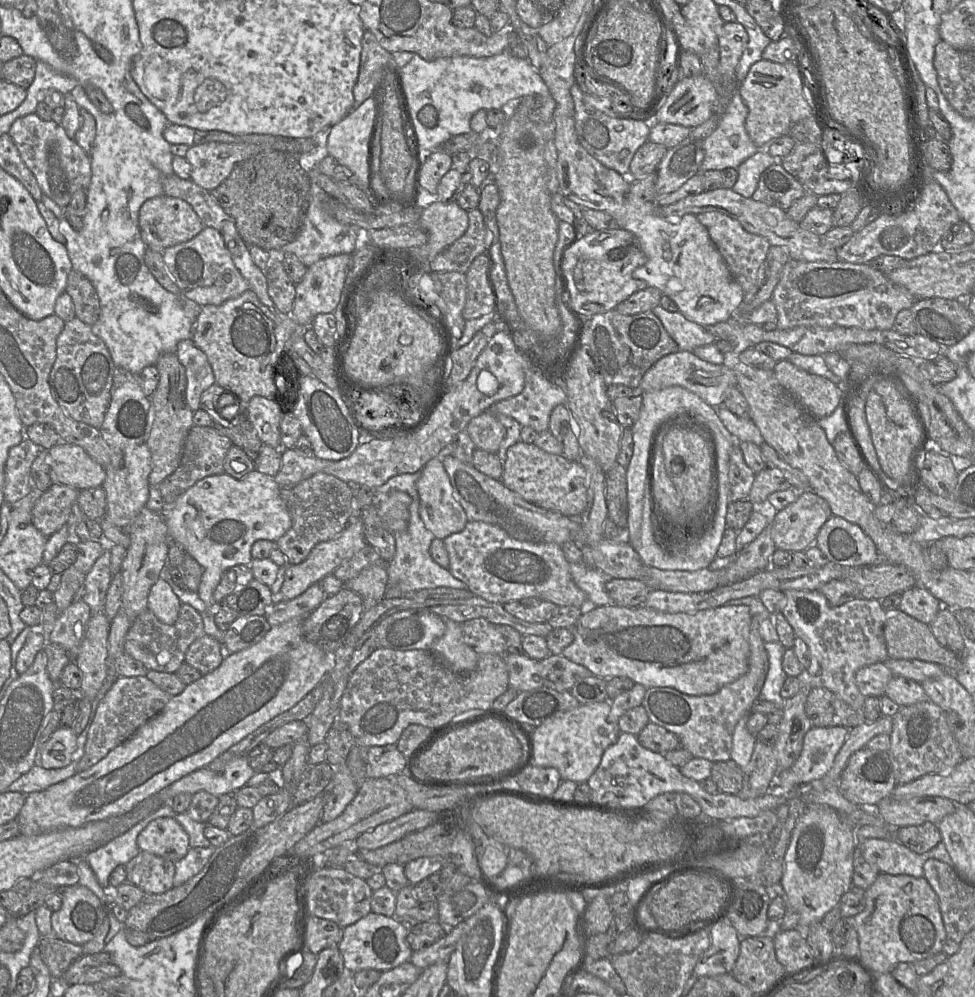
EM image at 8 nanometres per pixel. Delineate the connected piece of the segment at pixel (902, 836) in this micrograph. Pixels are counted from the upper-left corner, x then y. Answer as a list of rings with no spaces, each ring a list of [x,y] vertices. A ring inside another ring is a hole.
[[[932,822],[893,828],[894,837],[917,854],[924,854],[942,841],[938,827]]]

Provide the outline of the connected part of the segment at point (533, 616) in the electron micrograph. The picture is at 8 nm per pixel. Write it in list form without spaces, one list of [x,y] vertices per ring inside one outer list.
[[[526,597],[503,604],[511,615],[530,623],[546,623],[560,606],[536,597]]]

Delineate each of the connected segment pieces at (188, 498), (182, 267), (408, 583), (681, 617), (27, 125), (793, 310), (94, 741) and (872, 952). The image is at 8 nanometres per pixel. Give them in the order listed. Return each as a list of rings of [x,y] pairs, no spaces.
[[[253,470],[242,479],[222,473],[207,476],[187,489],[176,501],[164,505],[163,518],[168,528],[170,541],[180,544],[185,552],[203,568],[197,594],[208,610],[215,608],[213,592],[225,570],[236,565],[250,565],[251,548],[257,540],[277,542],[291,527],[292,521],[281,498],[281,487],[273,477]]]
[[[204,227],[191,240],[163,250],[163,261],[180,293],[200,306],[220,305],[250,289],[234,265],[223,237],[212,227]]]
[[[421,471],[397,475],[390,478],[385,484],[372,489],[373,505],[376,507],[380,503],[382,496],[391,491],[403,491],[411,497],[407,528],[404,531],[393,533],[396,546],[395,555],[391,561],[385,562],[388,572],[385,598],[395,598],[408,592],[439,587],[468,590],[464,582],[456,579],[448,569],[438,565],[430,555],[430,544],[435,537],[433,533],[425,527],[419,514],[420,500],[417,492],[417,481],[420,476]]]
[[[589,603],[572,626],[573,642],[561,653],[570,661],[586,667],[594,676],[609,680],[628,677],[646,689],[671,687],[692,696],[711,695],[748,671],[749,634],[752,614],[748,606],[721,606],[694,613],[667,613],[645,605],[624,607],[596,606]]]
[[[33,113],[17,118],[8,134],[13,139],[21,159],[35,176],[43,195],[61,208],[68,206],[77,190],[87,190],[91,180],[89,154],[67,136],[60,124],[52,120],[42,120]]]
[[[789,259],[773,291],[772,298],[777,310],[777,328],[782,330],[798,326],[811,328],[857,327],[865,330],[893,329],[897,314],[910,309],[917,299],[904,287],[891,282],[887,275],[867,264],[837,261],[799,261]]]
[[[119,676],[98,703],[77,772],[82,772],[103,759],[109,751],[129,739],[143,724],[159,713],[172,696],[146,676]]]
[[[879,873],[874,883],[868,889],[865,890],[864,910],[852,919],[847,920],[851,921],[851,925],[853,925],[856,928],[856,931],[858,933],[859,960],[862,962],[864,966],[866,966],[867,968],[869,968],[877,974],[887,973],[891,971],[899,963],[914,964],[919,960],[926,959],[928,957],[934,956],[942,952],[943,942],[948,938],[939,907],[939,898],[925,877],[915,878],[910,875],[890,875],[886,873]]]

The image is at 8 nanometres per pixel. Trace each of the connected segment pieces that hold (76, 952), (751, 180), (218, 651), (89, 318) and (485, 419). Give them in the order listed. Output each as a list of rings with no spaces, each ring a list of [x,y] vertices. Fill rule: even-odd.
[[[41,937],[37,948],[52,978],[61,978],[68,967],[84,955],[82,945],[57,937]]]
[[[758,151],[737,167],[738,178],[732,190],[751,198],[756,190],[760,175],[773,164],[782,165],[783,157],[773,157],[765,151]]]
[[[204,634],[196,639],[185,654],[185,663],[196,668],[201,675],[216,669],[226,657],[224,646],[213,637]]]
[[[71,270],[65,292],[71,296],[75,317],[92,326],[100,316],[100,301],[92,282],[82,273]]]
[[[489,411],[472,418],[466,431],[476,448],[497,453],[506,435],[506,428]]]

